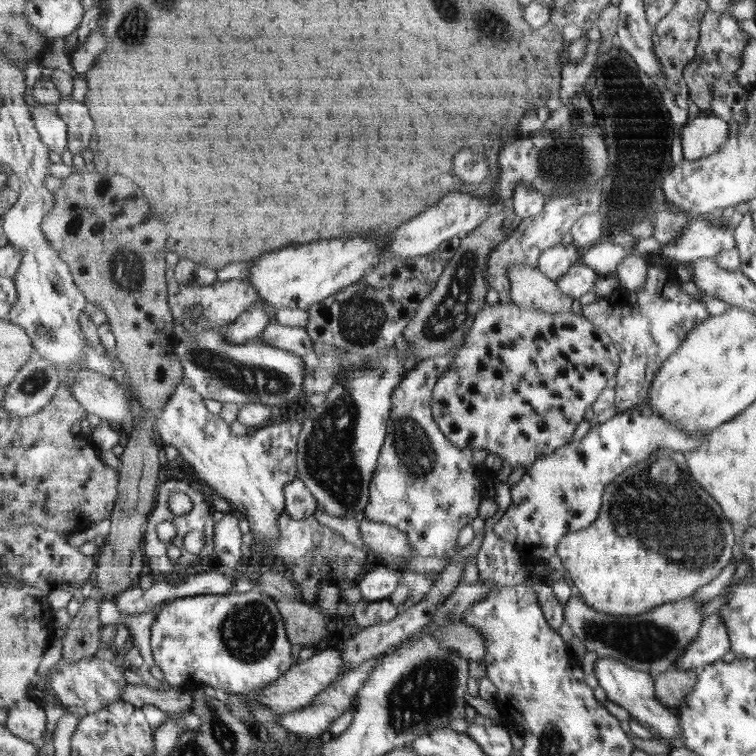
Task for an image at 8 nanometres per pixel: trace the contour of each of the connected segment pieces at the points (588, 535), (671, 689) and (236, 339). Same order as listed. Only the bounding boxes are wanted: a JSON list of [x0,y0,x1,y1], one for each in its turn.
[[557,447,735,616],[654,668,699,709],[225,298,273,345]]

